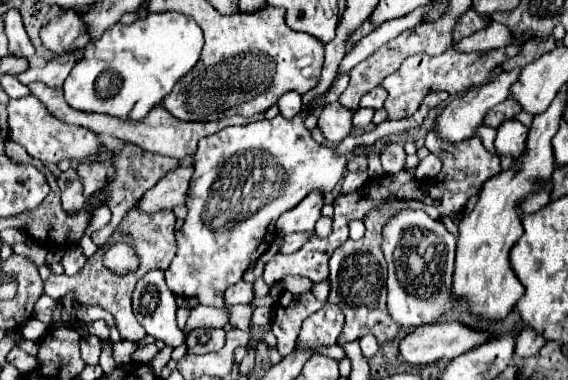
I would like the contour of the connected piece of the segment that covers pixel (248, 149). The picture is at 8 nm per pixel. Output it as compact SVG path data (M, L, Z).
M278 115L272 121L262 119L242 127L226 127L198 141L194 175L186 197L188 217L182 229L176 233L178 251L174 261L170 263L170 269L166 271L166 283L170 291L180 297L196 297L202 305L226 309L230 315L228 323L246 331L250 327L254 307L250 304L224 303L224 291L230 285L238 283L244 271L272 245L272 241L276 239L276 219L284 211L296 207L312 191L322 195L332 193L338 181L344 177L348 161L360 153L366 159L370 157L368 147L362 147L354 153L336 153L334 147L318 145L306 129L302 115L296 115L294 119L284 119L282 115Z

